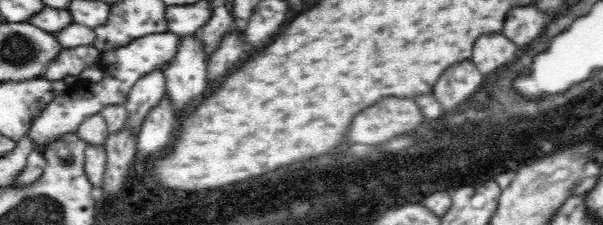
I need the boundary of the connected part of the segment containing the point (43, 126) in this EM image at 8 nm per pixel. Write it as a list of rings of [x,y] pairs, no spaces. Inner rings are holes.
[[[167,30],[158,34],[144,35],[134,39],[125,47],[103,52],[98,63],[104,73],[101,81],[80,83],[73,88],[67,88],[63,94],[49,102],[41,115],[34,119],[27,133],[33,142],[33,149],[42,153],[45,144],[61,136],[77,132],[85,118],[99,113],[105,106],[124,104],[138,79],[155,70],[165,71],[173,61],[173,57],[177,55],[180,39],[181,36]]]

